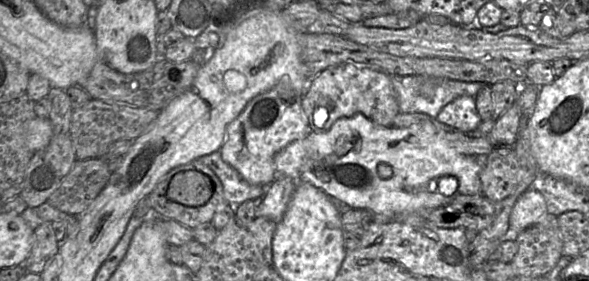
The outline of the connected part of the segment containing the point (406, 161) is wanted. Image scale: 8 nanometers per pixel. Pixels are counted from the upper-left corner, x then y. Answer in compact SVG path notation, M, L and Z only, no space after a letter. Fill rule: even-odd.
M357 113L338 119L324 133L310 131L304 138L290 143L276 155L274 163L277 177L287 176L296 183L311 183L341 204L344 209L363 209L384 217L401 217L447 206L460 195L480 194L481 172L486 157L458 152L438 135L431 124L385 127ZM444 176L453 176L458 181L458 188L453 195L443 195L436 189L436 180Z

